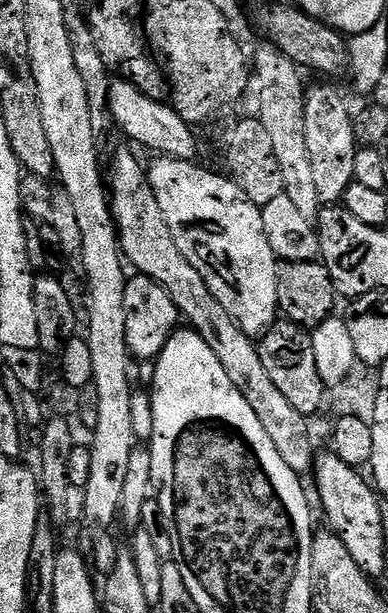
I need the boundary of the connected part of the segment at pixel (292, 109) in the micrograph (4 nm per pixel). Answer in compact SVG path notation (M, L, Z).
M263 43L255 53L252 53L252 73L256 78L256 89L258 85L258 110L256 110L256 116L260 123L264 123L264 127L268 130L269 137L272 138L272 148L276 150L276 163L280 163L280 175L284 175L284 187L282 188L283 194L288 198L292 199L292 203L298 210L303 213L304 219L308 219L312 222L317 222L318 220L318 210L322 205L322 200L320 195L316 195L316 182L314 182L312 176L312 159L308 159L308 139L304 139L304 115L306 114L306 98L308 96L307 86L302 86L302 77L300 74L299 66L295 65L294 61L281 53L275 45L269 43Z

